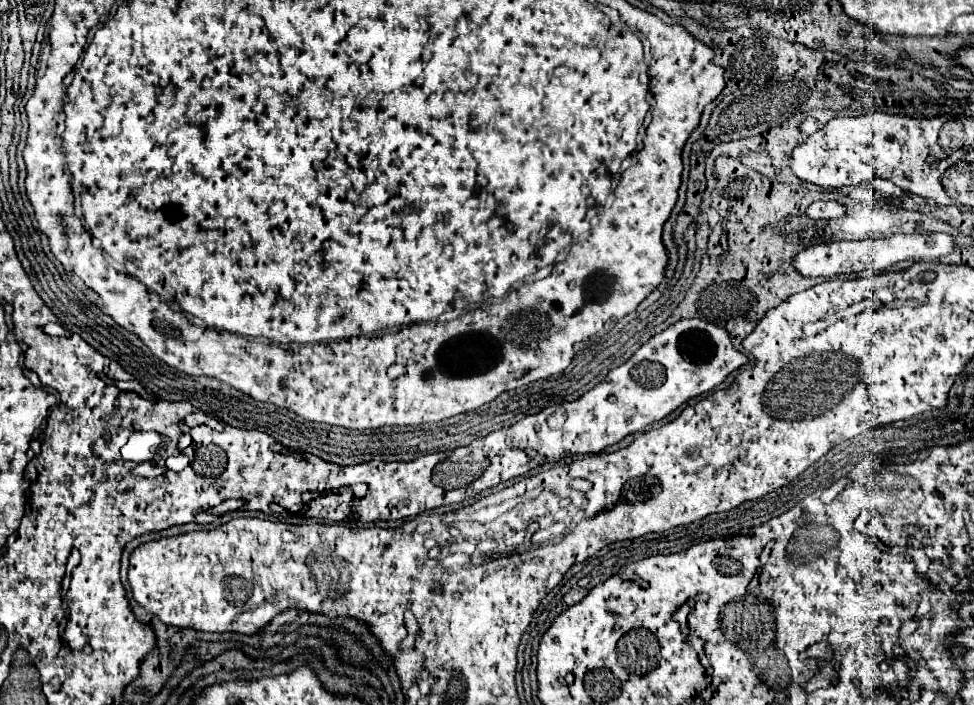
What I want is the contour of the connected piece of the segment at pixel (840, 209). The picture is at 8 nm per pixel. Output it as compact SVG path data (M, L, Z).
M818 200L818 202L810 204L808 218L812 218L812 220L832 220L832 218L838 218L842 214L844 214L844 206L842 204Z

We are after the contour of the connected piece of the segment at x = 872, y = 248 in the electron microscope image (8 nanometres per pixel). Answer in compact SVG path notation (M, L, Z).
M896 234L890 238L876 238L876 240L814 244L806 248L804 252L798 252L792 258L792 266L806 278L814 278L814 276L832 278L832 276L854 274L854 272L864 272L864 270L872 274L884 272L902 260L932 262L950 252L954 252L954 238L948 234Z

